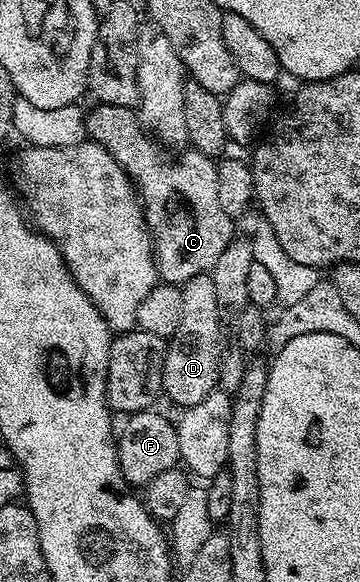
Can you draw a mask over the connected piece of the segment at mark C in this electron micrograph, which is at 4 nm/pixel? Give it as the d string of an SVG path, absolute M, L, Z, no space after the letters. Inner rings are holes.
M95 104L95 105L92 105L92 107L93 107L92 110L88 109L86 111L86 114L85 114L85 117L87 119L86 137L88 139L90 139L90 141L96 142L97 144L101 144L102 146L104 146L104 148L106 148L106 150L109 152L109 156L113 156L113 160L117 160L117 164L121 164L121 168L131 178L131 181L132 181L132 183L133 183L133 185L134 185L134 187L135 187L135 189L138 193L139 201L143 203L143 219L145 219L146 222L147 222L147 231L151 233L151 244L155 248L155 264L156 264L156 267L157 267L158 277L160 279L162 279L162 281L164 281L164 282L170 282L172 284L182 284L184 282L188 282L188 280L190 278L192 278L193 276L197 276L198 274L208 273L213 268L213 264L217 264L217 260L220 258L221 252L225 252L225 248L229 248L229 244L231 243L232 238L236 237L236 234L237 234L236 223L233 221L233 219L231 219L229 217L229 215L227 215L225 213L225 211L223 209L221 209L221 203L219 203L219 199L217 197L217 162L216 162L216 159L214 157L212 157L212 155L202 154L200 150L192 150L190 148L184 149L182 152L179 152L179 153L184 152L184 154L179 154L179 155L176 156L176 158L170 158L170 156L167 155L167 154L170 154L170 153L167 153L159 145L159 143L156 142L154 138L150 137L148 135L147 131L143 129L143 124L142 124L142 122L139 121L139 115L138 115L138 113L136 113L136 111L134 109L128 108L126 106L104 106L102 104ZM183 202L184 202L185 205L187 205L187 214L191 218L183 218Z

